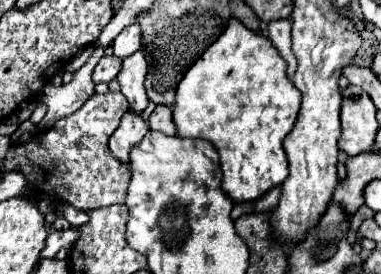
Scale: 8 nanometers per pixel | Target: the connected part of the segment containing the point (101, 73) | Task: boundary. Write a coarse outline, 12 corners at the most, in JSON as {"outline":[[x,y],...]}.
{"outline":[[103,56],[93,70],[93,82],[115,80],[121,60]]}

